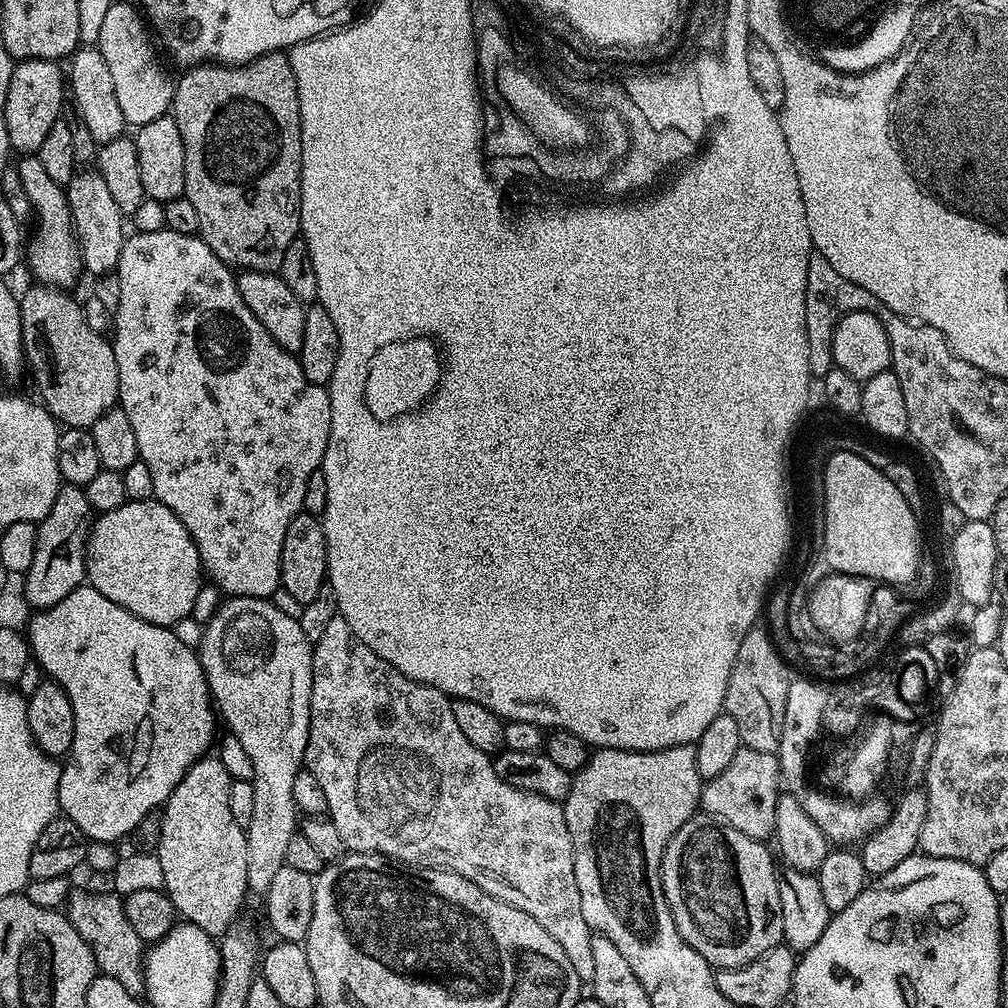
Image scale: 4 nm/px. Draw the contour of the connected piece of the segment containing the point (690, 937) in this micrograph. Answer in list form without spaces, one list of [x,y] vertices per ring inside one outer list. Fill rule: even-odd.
[[[703,814],[689,818],[666,846],[660,877],[678,934],[682,934],[682,938],[694,946],[694,950],[698,950],[713,969],[741,968],[777,948],[783,941],[780,877],[778,867],[772,861],[773,849],[768,849],[768,846],[765,841],[750,838],[742,834],[742,830],[734,830],[734,826]]]

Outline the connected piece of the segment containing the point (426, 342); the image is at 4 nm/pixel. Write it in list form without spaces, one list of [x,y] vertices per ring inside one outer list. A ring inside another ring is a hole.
[[[412,337],[388,343],[374,354],[370,373],[366,378],[367,405],[381,422],[394,420],[417,411],[439,387],[443,377],[443,363],[439,347],[429,337]]]

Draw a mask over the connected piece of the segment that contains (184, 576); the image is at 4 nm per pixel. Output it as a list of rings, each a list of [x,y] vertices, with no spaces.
[[[155,498],[144,500],[129,499],[128,503],[101,511],[95,517],[91,532],[88,533],[87,583],[98,594],[106,594],[110,602],[118,602],[130,614],[151,624],[171,626],[182,618],[192,615],[195,599],[202,587],[202,565],[198,546],[190,536],[190,530],[162,501]]]

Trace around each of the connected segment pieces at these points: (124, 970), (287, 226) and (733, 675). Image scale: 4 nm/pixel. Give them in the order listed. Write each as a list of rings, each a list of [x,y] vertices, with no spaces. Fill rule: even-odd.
[[[73,891],[66,901],[66,915],[74,930],[78,930],[78,934],[82,934],[84,941],[92,947],[97,969],[105,976],[118,978],[132,996],[140,996],[144,990],[146,942],[134,931],[134,926],[130,926],[123,899],[116,894]]]
[[[192,66],[181,80],[177,79],[172,94],[170,115],[178,124],[185,147],[185,188],[183,196],[198,210],[198,233],[201,240],[218,254],[223,264],[236,270],[279,273],[286,250],[300,236],[300,175],[302,174],[302,130],[300,105],[290,102],[290,80],[284,76],[256,76],[252,66]]]
[[[754,626],[749,630],[738,646],[738,654],[722,688],[724,691],[722,708],[738,725],[738,734],[742,734],[743,747],[779,753],[782,722],[786,718],[786,702],[790,687],[789,665],[779,656],[776,643],[769,635],[769,629],[760,627]]]

